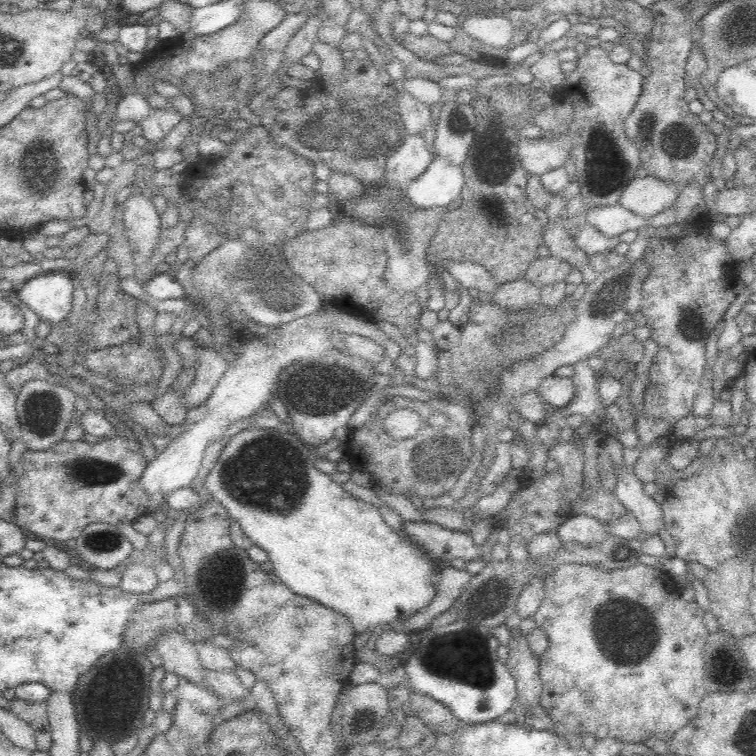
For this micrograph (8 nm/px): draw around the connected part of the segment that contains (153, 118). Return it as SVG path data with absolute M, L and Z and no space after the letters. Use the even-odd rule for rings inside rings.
M152 107L150 114L139 122L142 128L142 136L146 138L147 145L160 142L180 121L184 118L172 107L168 109L156 109Z

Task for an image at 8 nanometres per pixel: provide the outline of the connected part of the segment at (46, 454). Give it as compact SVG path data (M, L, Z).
M118 434L96 443L88 443L81 439L77 441L62 439L46 450L35 451L27 448L13 464L13 472L18 477L19 491L15 498L15 508L8 518L25 534L30 532L34 536L52 538L60 542L66 542L70 538L77 539L84 527L92 523L116 526L131 523L135 518L150 511L154 505L150 495L144 493L142 486L139 485L146 465L138 440L129 440Z

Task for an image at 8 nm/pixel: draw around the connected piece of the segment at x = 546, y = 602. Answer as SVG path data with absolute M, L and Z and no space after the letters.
M570 562L554 568L544 580L544 596L534 612L532 618L535 626L546 631L548 635L547 649L539 659L539 678L541 679L543 690L541 693L540 706L550 716L553 723L552 733L555 736L569 739L574 735L582 737L592 735L596 740L604 738L614 738L624 743L643 743L646 740L657 739L668 742L669 739L680 730L686 727L698 713L700 702L706 696L704 688L704 647L708 636L706 624L703 621L704 613L696 601L686 601L681 594L676 592L676 586L672 582L674 578L670 576L660 566L648 566L643 563L634 563L632 566L618 569L600 568L594 564L582 564Z

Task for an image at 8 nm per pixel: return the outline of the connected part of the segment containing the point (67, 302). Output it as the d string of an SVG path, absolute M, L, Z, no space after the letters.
M62 272L42 273L31 280L20 283L19 288L15 291L15 295L39 316L40 321L57 324L57 322L62 322L71 311L73 291L74 278L71 275Z

